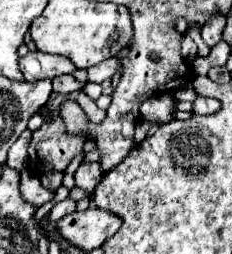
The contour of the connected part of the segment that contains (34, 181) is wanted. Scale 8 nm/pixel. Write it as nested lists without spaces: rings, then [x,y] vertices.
[[[27,168],[21,170],[21,188],[23,188],[23,198],[35,206],[43,206],[45,202],[53,200],[53,196],[55,196],[55,192],[43,188],[39,182],[39,176],[35,176]]]

